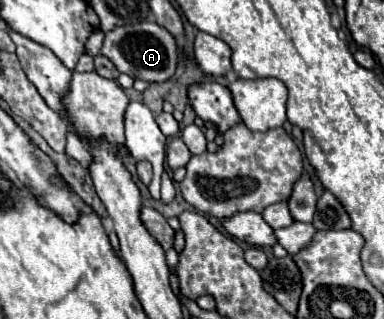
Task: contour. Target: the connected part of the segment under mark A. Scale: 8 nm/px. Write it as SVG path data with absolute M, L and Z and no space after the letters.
M142 21L108 31L104 37L102 55L106 55L120 73L128 73L134 79L146 79L150 83L170 79L178 65L178 47L174 37L164 27L158 27L158 23L154 21Z

